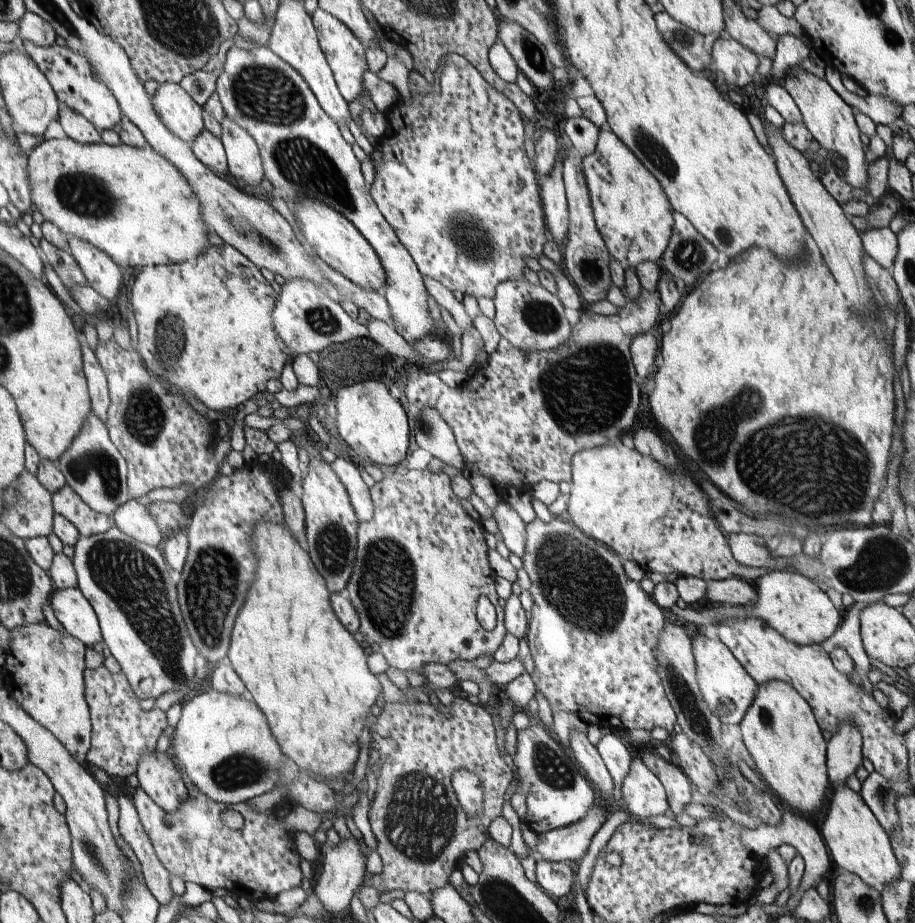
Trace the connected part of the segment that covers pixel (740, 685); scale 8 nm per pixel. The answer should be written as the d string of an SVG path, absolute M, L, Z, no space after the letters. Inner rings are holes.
M696 634L691 639L694 662L696 663L696 682L710 712L722 724L740 724L759 692L759 683L740 664L734 653L720 639L710 639L704 634Z

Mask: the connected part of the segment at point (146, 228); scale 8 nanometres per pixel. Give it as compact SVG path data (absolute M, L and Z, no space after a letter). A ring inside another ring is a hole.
M70 137L62 139L49 139L41 142L28 153L28 182L30 182L30 196L33 202L33 209L37 209L45 220L50 220L56 224L62 232L68 237L80 238L96 246L114 259L120 268L148 268L148 266L171 265L181 262L194 262L206 248L212 244L209 242L209 235L212 235L213 229L204 222L203 209L200 208L200 200L192 192L188 180L180 174L180 170L174 164L168 162L168 158L160 156L152 146L130 146L120 144L112 146L104 142L98 144L80 144Z

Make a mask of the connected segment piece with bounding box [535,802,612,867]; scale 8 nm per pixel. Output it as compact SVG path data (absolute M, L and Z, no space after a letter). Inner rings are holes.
M604 802L574 824L539 834L535 846L537 856L550 862L567 861L575 867L575 862L588 853L592 838L600 833L611 812Z

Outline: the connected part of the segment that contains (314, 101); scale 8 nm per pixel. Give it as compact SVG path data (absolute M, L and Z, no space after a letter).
M238 42L226 52L223 71L216 81L216 92L225 116L242 126L256 141L265 178L273 188L282 190L291 204L298 196L308 196L338 210L367 237L387 272L382 294L390 306L396 332L408 344L431 336L434 322L428 312L428 292L422 274L411 253L396 236L395 229L384 220L379 205L372 198L371 188L364 181L352 146L342 138L334 118L320 108L318 97L304 77L270 47Z

